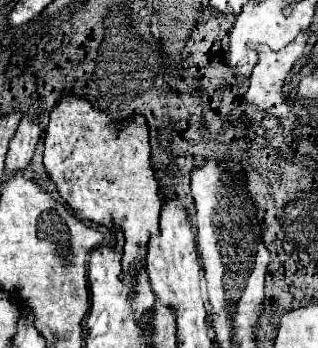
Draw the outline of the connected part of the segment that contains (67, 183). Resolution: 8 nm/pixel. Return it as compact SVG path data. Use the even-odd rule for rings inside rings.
M65 96L61 104L51 112L51 120L45 132L45 152L43 152L43 164L49 174L49 178L55 182L59 196L69 204L69 208L77 214L77 218L87 220L91 224L107 226L111 232L123 232L123 256L121 266L123 274L137 276L147 258L149 240L151 236L159 234L159 212L161 212L161 200L159 200L159 184L153 178L153 170L149 164L149 134L143 116L135 116L129 120L121 130L115 130L115 124L109 122L109 118L95 110L85 98L79 96Z

